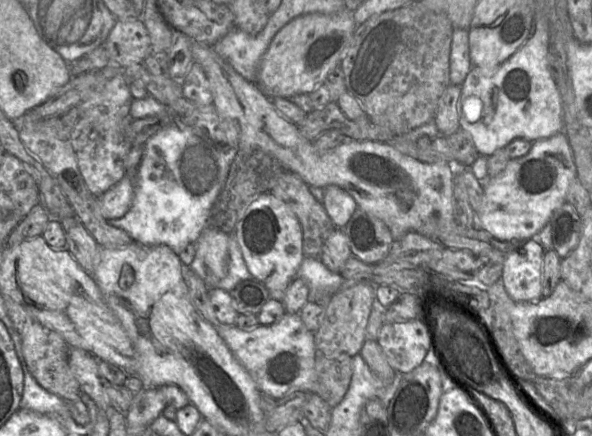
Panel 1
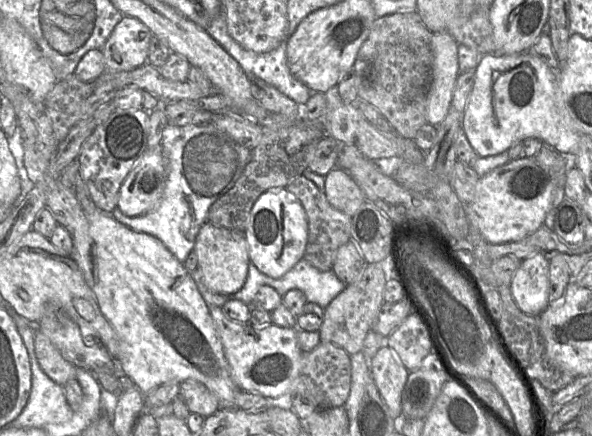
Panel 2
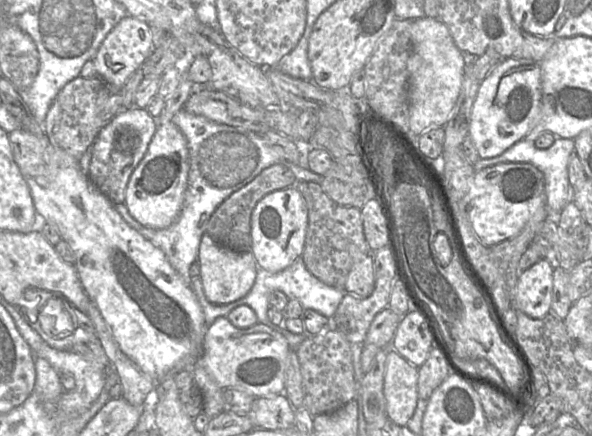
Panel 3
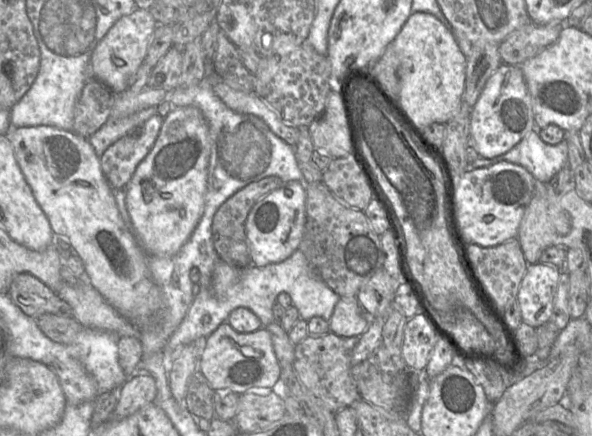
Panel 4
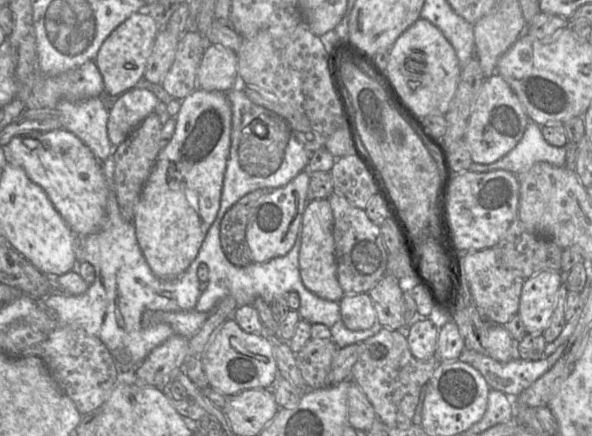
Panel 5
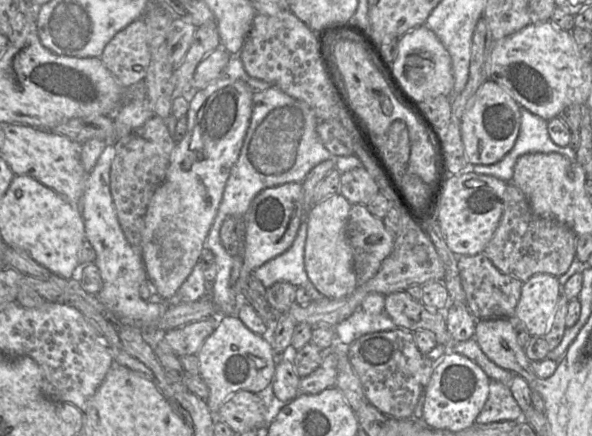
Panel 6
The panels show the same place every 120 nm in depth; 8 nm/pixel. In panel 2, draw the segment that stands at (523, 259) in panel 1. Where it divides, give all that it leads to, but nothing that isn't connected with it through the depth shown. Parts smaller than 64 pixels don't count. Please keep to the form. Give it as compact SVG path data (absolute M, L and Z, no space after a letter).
M540 254L522 260L510 288L521 311L539 316L549 305L549 260Z

